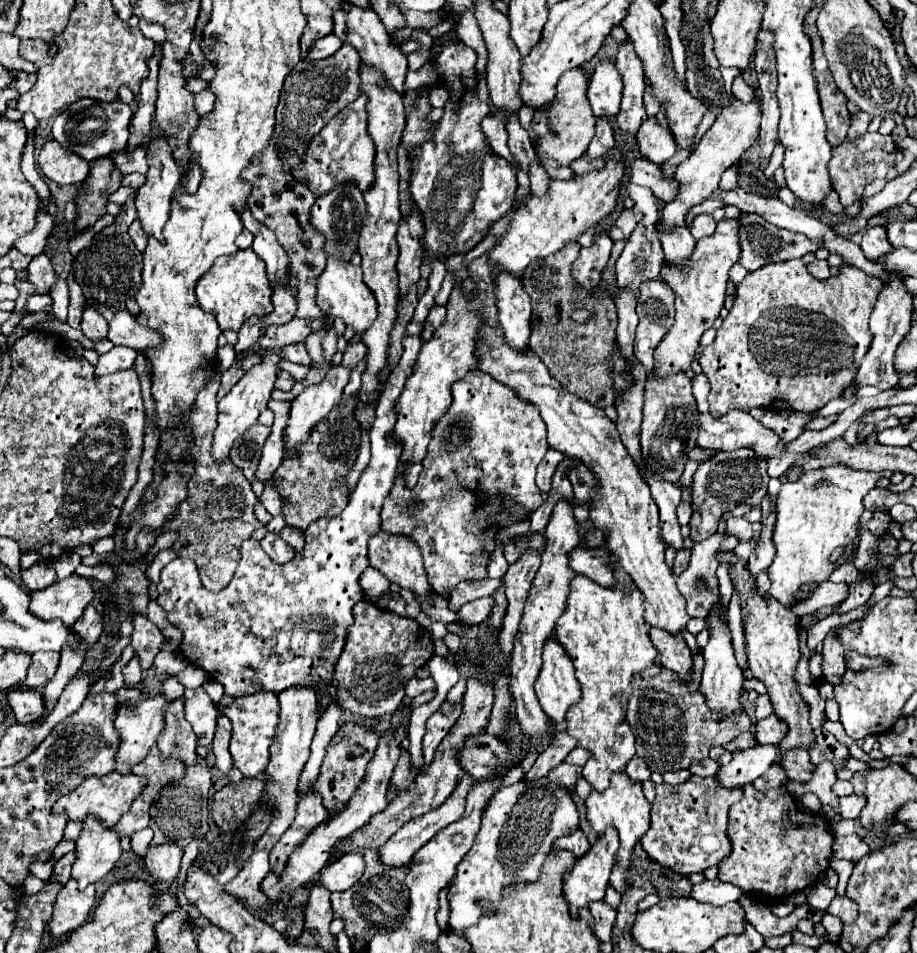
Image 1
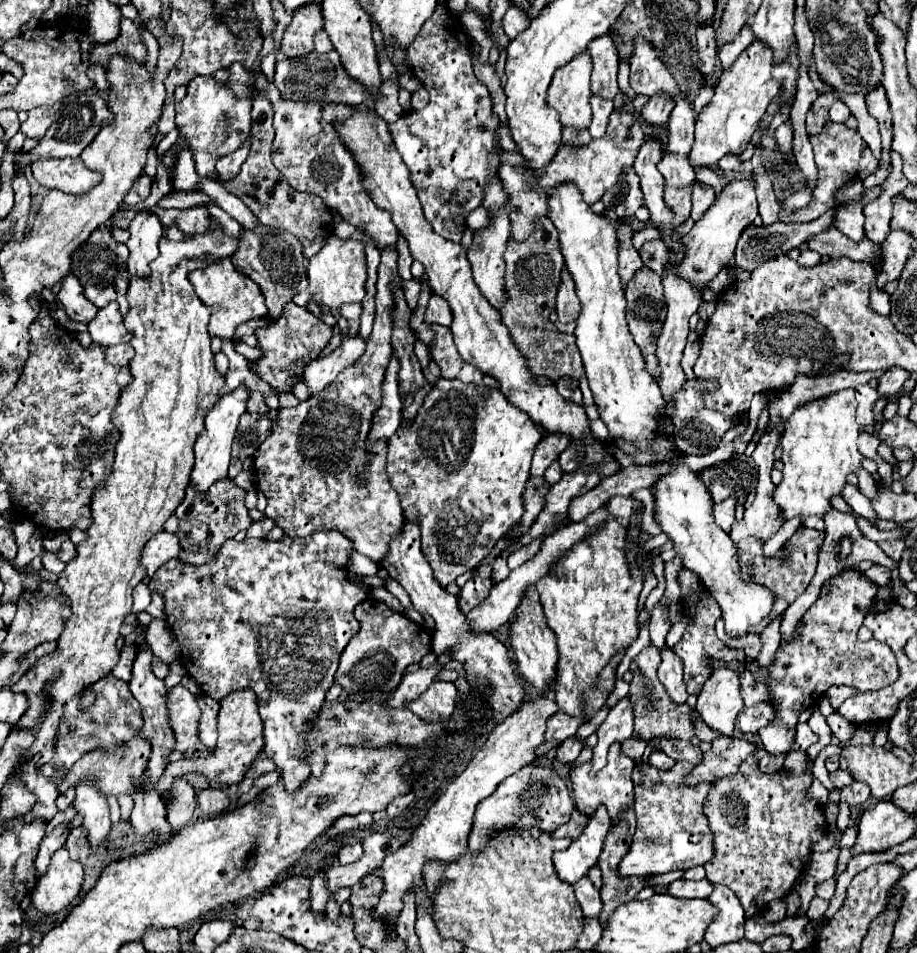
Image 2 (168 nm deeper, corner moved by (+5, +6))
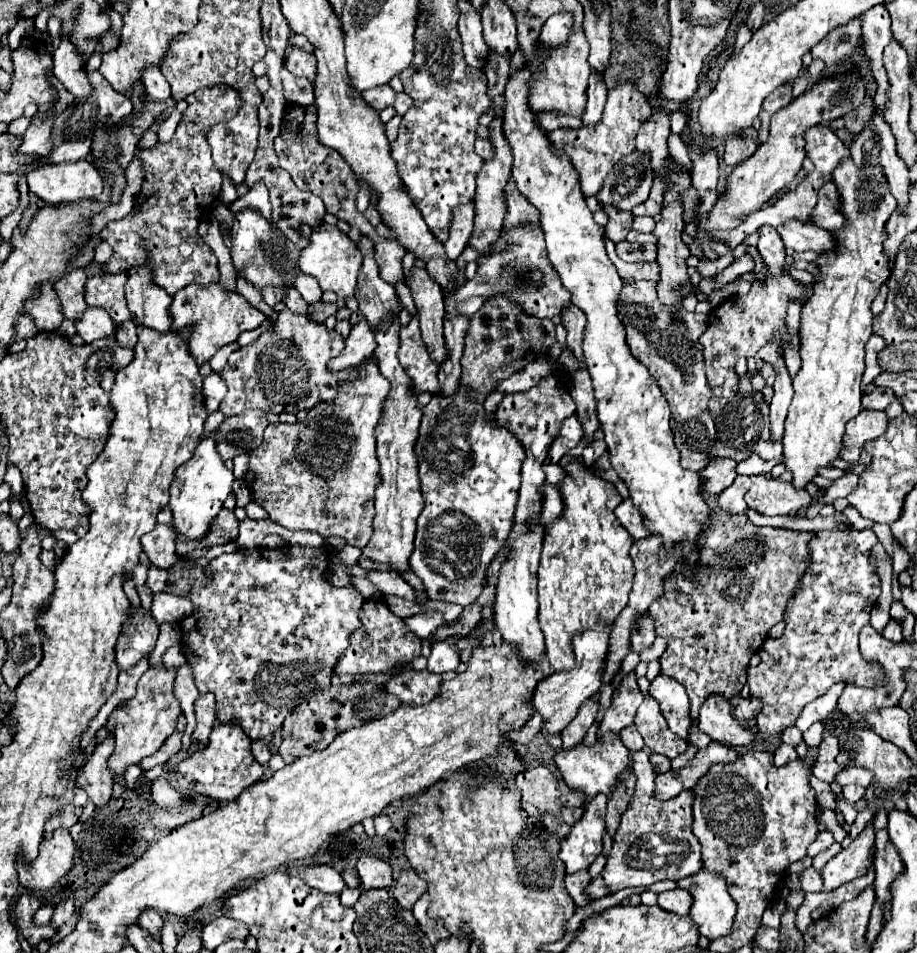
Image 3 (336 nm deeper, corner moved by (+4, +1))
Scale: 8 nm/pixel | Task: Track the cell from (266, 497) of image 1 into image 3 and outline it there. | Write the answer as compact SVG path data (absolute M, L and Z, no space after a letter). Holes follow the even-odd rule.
M250 502L244 510L246 510L246 516L248 516L250 520L270 520L268 512L266 512L262 506L258 506L256 502Z

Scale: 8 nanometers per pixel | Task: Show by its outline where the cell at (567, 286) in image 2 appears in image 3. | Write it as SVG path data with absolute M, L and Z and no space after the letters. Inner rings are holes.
M574 304L568 306L566 310L562 310L562 326L568 332L566 344L568 348L574 352L574 356L584 362L584 354L582 354L582 338L584 338L584 328L586 328L586 316L582 314L582 310L578 310Z

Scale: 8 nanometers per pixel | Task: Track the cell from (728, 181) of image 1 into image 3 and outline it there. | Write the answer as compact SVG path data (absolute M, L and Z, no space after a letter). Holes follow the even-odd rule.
M742 134L742 138L728 138L726 150L724 150L724 162L728 166L738 166L742 160L752 156L756 152L756 148L758 148L758 144L750 136Z

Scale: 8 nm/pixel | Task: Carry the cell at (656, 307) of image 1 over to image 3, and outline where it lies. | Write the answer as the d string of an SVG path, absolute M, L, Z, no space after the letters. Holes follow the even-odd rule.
M634 282L630 286L624 286L622 294L618 296L618 318L622 318L622 324L626 328L626 344L630 346L630 352L656 378L662 394L668 400L668 406L672 410L670 428L674 432L674 444L680 450L680 464L686 470L698 472L708 464L708 452L714 446L714 438L716 438L716 426L708 414L708 398L712 394L710 394L710 388L706 384L702 350L700 350L700 342L698 342L700 334L708 326L708 316L694 312L694 320L690 320L688 316L692 316L692 314L688 314L682 306L678 306L678 308L662 306L662 302L658 302L654 286L656 286L654 282Z

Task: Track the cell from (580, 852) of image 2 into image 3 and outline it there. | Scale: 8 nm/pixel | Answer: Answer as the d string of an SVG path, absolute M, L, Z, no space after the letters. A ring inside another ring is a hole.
M596 794L590 802L586 802L582 818L570 828L568 836L560 840L558 856L566 864L568 874L586 870L600 854L602 834L606 830L606 802L608 798L604 794Z

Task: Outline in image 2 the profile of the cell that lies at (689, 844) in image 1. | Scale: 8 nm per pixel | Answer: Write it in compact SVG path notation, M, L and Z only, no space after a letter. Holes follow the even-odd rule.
M677 761L677 765L669 771L655 769L651 765L635 765L633 783L635 783L635 815L637 815L637 831L633 835L633 843L629 853L621 861L621 875L659 875L669 873L673 869L691 869L697 865L705 865L713 857L713 833L709 829L709 821L703 813L705 797L711 783L701 783L695 787L683 785L685 775L691 773L691 765L687 761Z

